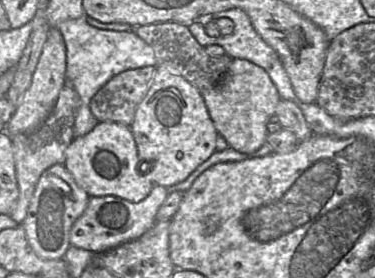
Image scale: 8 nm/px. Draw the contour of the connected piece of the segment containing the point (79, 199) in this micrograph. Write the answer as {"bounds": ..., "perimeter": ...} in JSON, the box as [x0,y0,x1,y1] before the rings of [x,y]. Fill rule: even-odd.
{"bounds":[22,164,89,260],"perimeter":[[[55,164],[42,173],[22,224],[28,242],[37,256],[46,260],[63,259],[71,245],[71,228],[85,211],[89,198],[89,194],[76,184],[63,164]]]}

